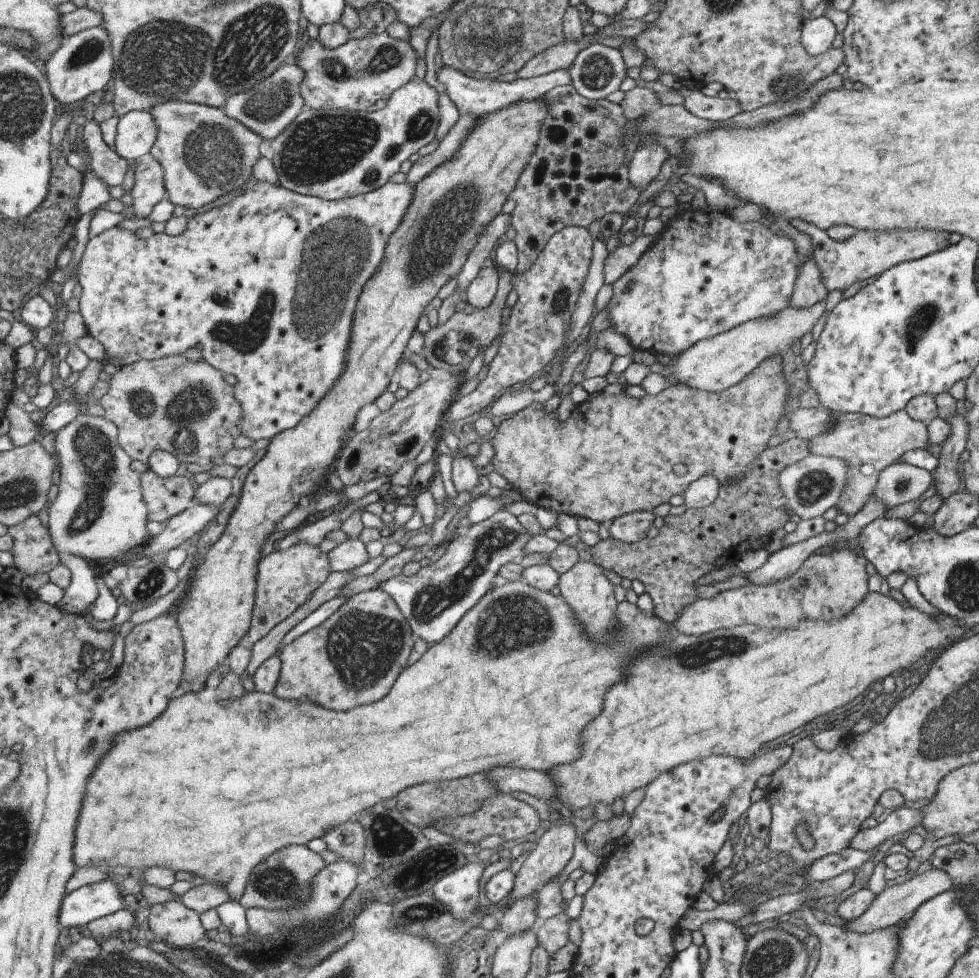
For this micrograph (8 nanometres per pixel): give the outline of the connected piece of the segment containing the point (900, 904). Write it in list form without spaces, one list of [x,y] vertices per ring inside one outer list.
[[[930,869],[917,876],[912,877],[901,884],[885,887],[871,902],[870,906],[857,919],[846,922],[843,928],[845,931],[855,933],[870,933],[887,927],[893,927],[904,921],[920,904],[926,900],[936,897],[945,891],[952,890],[952,876],[941,869]]]

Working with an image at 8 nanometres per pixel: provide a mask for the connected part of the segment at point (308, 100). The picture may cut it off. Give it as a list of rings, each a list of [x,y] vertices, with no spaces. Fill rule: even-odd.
[[[379,34],[347,39],[334,49],[326,49],[318,40],[309,39],[299,53],[290,58],[303,71],[298,89],[305,106],[313,110],[365,111],[377,100],[387,100],[390,94],[409,82],[415,74],[416,52],[405,40]]]

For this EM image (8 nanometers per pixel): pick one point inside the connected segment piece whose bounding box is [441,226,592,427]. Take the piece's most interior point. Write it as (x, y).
(547, 291)

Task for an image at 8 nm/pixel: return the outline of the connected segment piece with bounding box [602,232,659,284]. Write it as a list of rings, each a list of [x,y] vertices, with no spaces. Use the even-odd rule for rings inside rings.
[[[658,234],[655,235],[642,235],[641,237],[633,240],[629,246],[622,245],[615,248],[612,254],[605,257],[603,261],[603,280],[604,284],[613,284],[626,270],[629,270],[637,261],[638,258],[649,248],[658,238]]]

